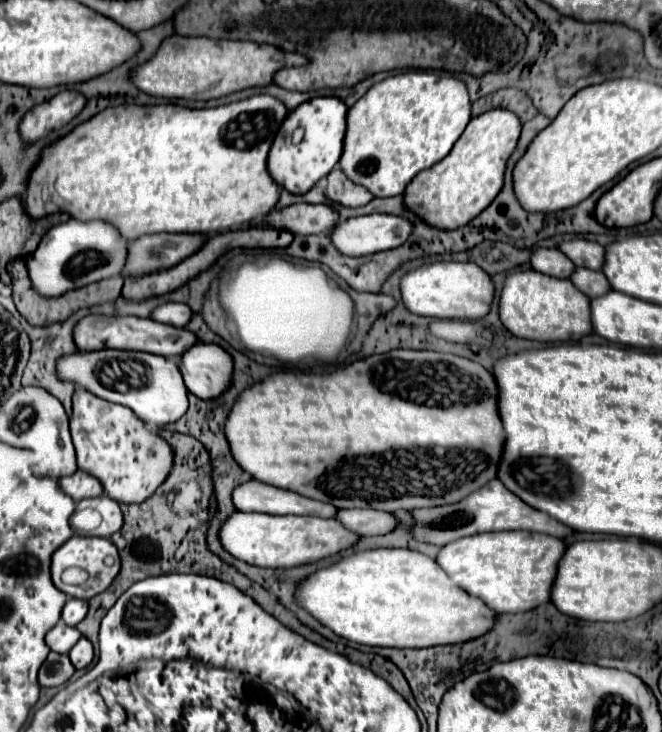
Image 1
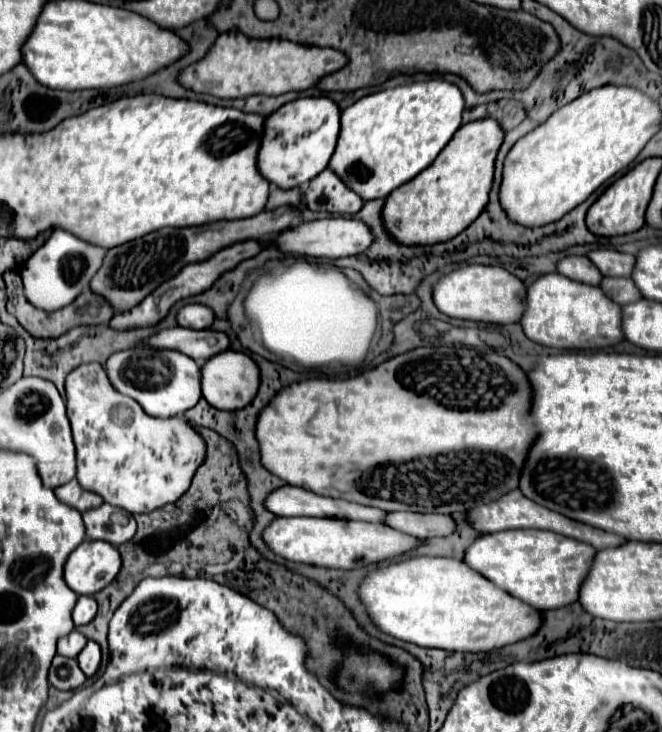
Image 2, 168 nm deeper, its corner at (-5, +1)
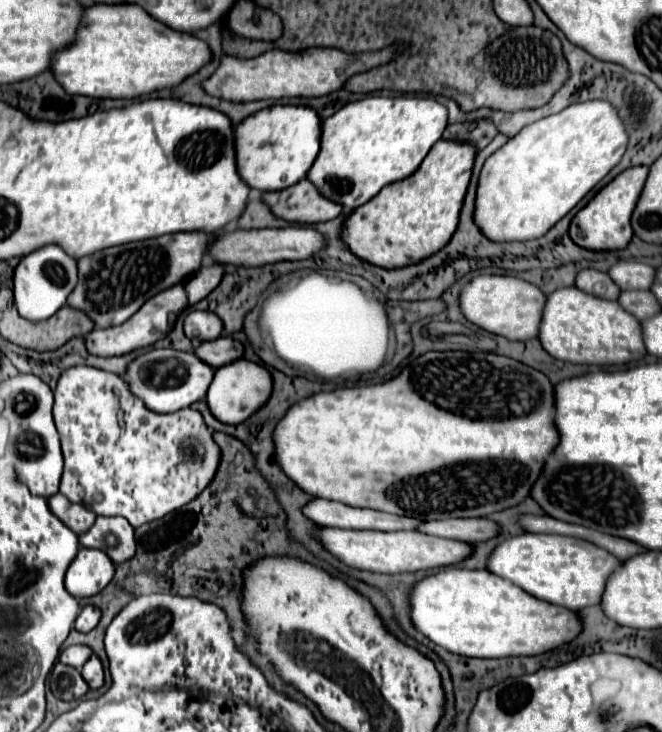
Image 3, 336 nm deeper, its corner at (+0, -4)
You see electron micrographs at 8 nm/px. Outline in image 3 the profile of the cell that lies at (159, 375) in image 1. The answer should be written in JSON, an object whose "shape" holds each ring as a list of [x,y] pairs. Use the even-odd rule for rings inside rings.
{"shape":[[[152,349],[136,357],[128,365],[126,373],[132,393],[138,395],[146,403],[146,407],[156,413],[174,413],[204,399],[212,377],[214,369],[208,363],[202,363],[202,359],[198,359],[194,353],[176,349]]]}

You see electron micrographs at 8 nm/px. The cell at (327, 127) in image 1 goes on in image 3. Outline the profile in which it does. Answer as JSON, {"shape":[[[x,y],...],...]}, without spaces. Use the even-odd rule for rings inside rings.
{"shape":[[[272,105],[250,117],[234,129],[238,151],[238,175],[248,187],[258,191],[280,191],[306,177],[320,149],[320,117],[310,107]]]}

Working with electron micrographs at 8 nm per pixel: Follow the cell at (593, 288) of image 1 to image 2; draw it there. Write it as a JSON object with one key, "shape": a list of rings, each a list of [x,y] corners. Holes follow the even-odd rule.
{"shape":[[[601,278],[599,288],[607,294],[607,298],[611,298],[617,304],[627,304],[627,302],[635,302],[641,298],[639,290],[635,288],[631,278]]]}

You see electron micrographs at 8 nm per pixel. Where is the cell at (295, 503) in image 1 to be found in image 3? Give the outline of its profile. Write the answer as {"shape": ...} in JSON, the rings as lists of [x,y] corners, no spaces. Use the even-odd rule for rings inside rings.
{"shape":[[[314,499],[304,507],[304,515],[318,525],[342,527],[342,529],[380,529],[380,531],[402,531],[418,529],[420,519],[390,515],[374,509],[358,509],[338,501]]]}

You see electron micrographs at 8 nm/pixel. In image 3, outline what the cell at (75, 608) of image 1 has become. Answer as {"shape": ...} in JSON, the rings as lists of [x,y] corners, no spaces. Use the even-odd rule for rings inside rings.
{"shape":[[[88,605],[88,607],[84,607],[84,609],[80,611],[80,615],[78,615],[78,619],[76,619],[74,627],[76,627],[78,631],[82,631],[82,633],[88,633],[88,631],[92,631],[92,629],[98,625],[100,617],[102,617],[100,609],[98,609],[98,607]]]}

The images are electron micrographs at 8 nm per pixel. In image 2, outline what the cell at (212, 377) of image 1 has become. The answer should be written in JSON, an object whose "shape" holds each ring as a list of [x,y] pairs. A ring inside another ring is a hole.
{"shape":[[[225,350],[215,356],[211,356],[203,366],[201,366],[201,390],[203,398],[215,406],[217,410],[239,410],[247,406],[259,388],[259,368],[257,364],[243,352],[233,352]]]}

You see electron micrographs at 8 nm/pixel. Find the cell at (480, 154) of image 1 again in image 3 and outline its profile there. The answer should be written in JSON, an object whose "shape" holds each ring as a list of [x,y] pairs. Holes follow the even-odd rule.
{"shape":[[[440,139],[410,179],[384,187],[378,193],[378,199],[356,207],[344,219],[342,241],[354,249],[358,259],[366,259],[366,263],[386,269],[414,265],[434,255],[450,241],[458,227],[462,199],[472,175],[474,153],[476,149],[470,143]]]}

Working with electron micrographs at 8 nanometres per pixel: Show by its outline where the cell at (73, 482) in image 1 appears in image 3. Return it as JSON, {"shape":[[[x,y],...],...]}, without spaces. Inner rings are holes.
{"shape":[[[52,495],[50,499],[48,499],[48,507],[50,507],[50,511],[68,527],[68,529],[72,529],[76,535],[82,535],[82,533],[86,533],[90,527],[92,527],[92,523],[94,523],[94,519],[96,519],[96,515],[90,511],[90,509],[86,509],[86,507],[82,507],[82,505],[76,505],[76,503],[70,503],[64,495]]]}

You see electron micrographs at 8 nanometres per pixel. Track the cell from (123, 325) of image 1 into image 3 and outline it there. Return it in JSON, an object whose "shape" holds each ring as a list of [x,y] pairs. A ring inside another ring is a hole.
{"shape":[[[218,337],[214,341],[206,341],[206,343],[200,343],[194,353],[210,363],[210,367],[218,369],[222,365],[228,365],[236,359],[240,359],[244,355],[244,345],[232,337]]]}

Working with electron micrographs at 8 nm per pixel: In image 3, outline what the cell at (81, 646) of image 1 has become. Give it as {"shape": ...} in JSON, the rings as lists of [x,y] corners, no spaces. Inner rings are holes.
{"shape":[[[92,655],[88,663],[82,667],[82,677],[90,685],[90,689],[100,689],[104,685],[104,669],[96,655]]]}

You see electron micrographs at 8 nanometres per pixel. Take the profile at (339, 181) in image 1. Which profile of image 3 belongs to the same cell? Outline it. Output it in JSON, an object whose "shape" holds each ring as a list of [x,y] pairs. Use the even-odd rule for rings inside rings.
{"shape":[[[308,179],[294,183],[294,187],[288,187],[286,191],[262,193],[262,201],[278,219],[290,223],[312,225],[336,219],[342,213],[342,207],[324,199]]]}

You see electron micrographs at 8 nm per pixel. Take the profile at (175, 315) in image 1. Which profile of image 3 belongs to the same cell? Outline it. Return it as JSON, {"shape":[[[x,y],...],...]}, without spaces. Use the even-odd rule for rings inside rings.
{"shape":[[[192,311],[184,321],[186,337],[196,337],[196,343],[218,339],[222,335],[222,329],[222,321],[212,311]]]}

